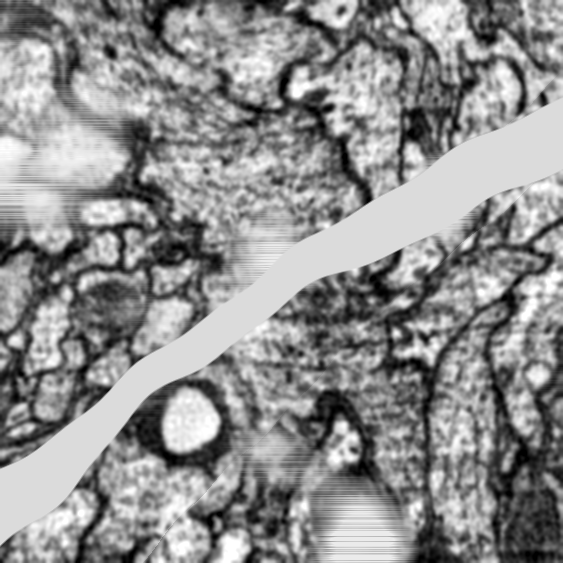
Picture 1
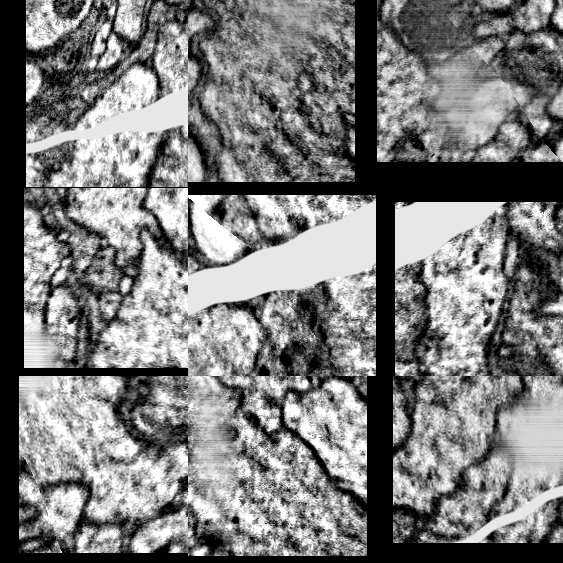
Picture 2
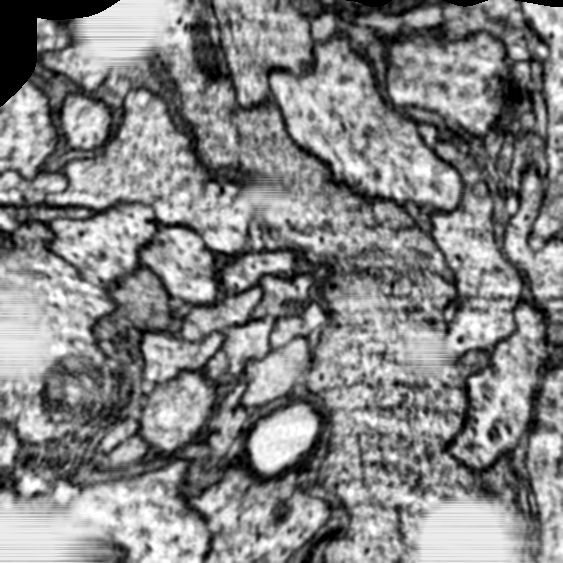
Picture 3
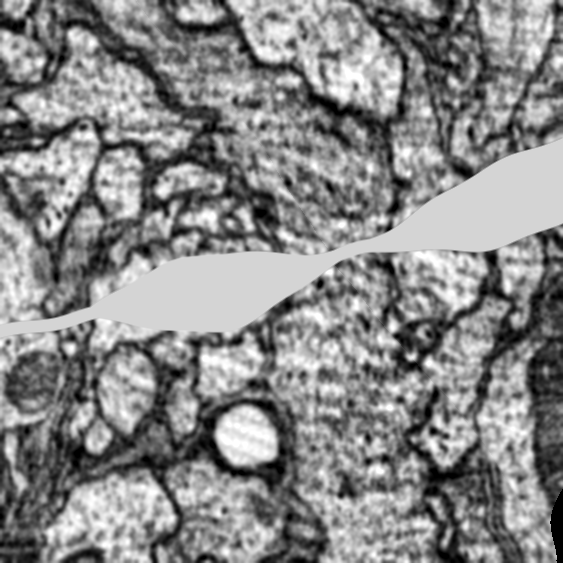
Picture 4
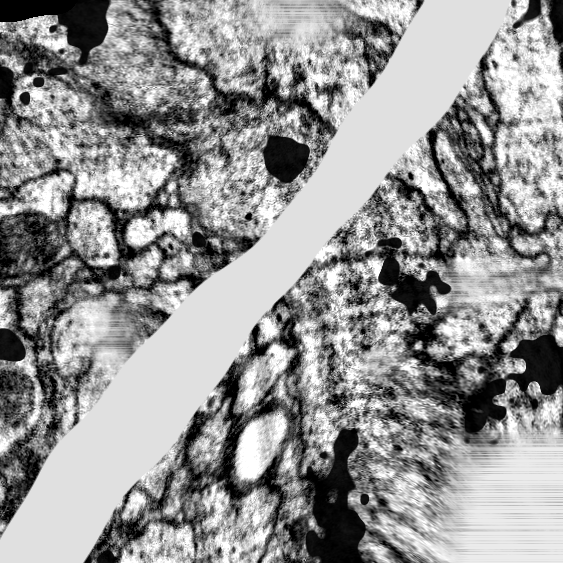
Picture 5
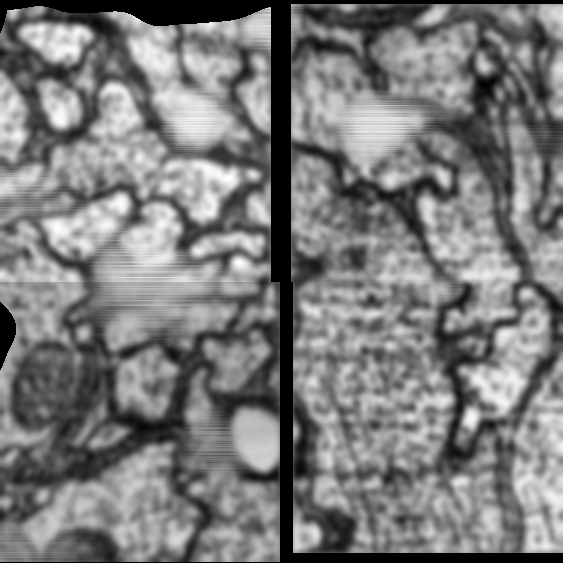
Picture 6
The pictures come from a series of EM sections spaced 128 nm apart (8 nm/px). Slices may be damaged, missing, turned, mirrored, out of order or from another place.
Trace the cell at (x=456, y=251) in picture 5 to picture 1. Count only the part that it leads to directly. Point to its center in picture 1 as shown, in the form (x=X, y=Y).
(x=478, y=282)

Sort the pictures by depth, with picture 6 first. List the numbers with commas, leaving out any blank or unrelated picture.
6, 3, 4, 5, 2, 1

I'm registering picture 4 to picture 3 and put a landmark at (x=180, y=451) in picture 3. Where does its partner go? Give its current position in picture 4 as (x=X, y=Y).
(x=153, y=425)

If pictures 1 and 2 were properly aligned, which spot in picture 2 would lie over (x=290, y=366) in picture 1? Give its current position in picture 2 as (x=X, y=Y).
(x=264, y=114)

